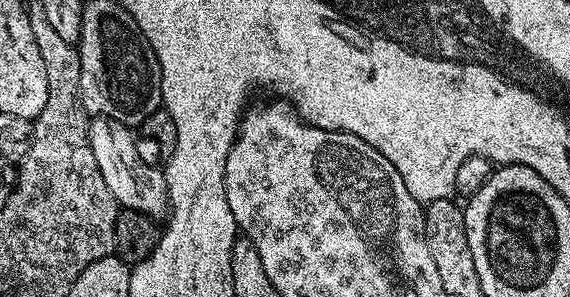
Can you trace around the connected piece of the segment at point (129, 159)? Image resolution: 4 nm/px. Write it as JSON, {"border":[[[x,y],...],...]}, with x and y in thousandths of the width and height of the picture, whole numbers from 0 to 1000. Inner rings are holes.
{"border":[[[165,394],[156,428],[158,492],[168,522],[168,562],[175,562],[175,589],[182,589],[182,616],[189,616],[189,643],[196,643],[209,694],[232,700],[240,717],[258,717],[272,737],[289,734],[298,700],[291,586],[279,559],[261,556],[246,535],[237,451],[228,451],[233,448],[230,424],[204,401]]]}

